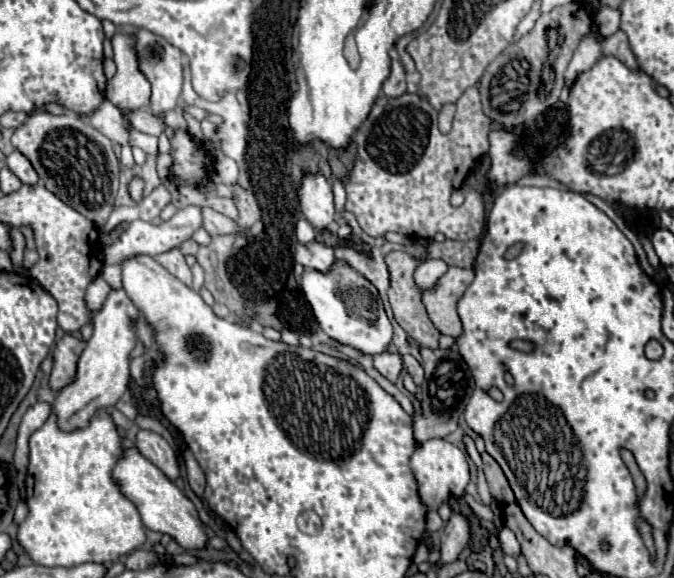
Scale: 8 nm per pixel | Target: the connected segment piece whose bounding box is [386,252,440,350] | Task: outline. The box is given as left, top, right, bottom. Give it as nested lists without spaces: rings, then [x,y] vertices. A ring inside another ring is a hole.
[[[390,252],[386,256],[386,264],[390,268],[390,276],[392,276],[392,282],[390,282],[390,290],[388,290],[388,298],[390,298],[390,304],[392,304],[392,310],[394,310],[394,318],[396,322],[408,332],[410,338],[414,338],[414,342],[420,346],[420,348],[432,348],[436,350],[438,348],[438,338],[440,338],[440,332],[434,328],[434,324],[430,322],[428,314],[426,314],[426,308],[420,300],[422,292],[416,288],[414,280],[412,280],[412,272],[414,268],[418,266],[418,260],[414,260],[412,256],[404,254],[404,252]]]

